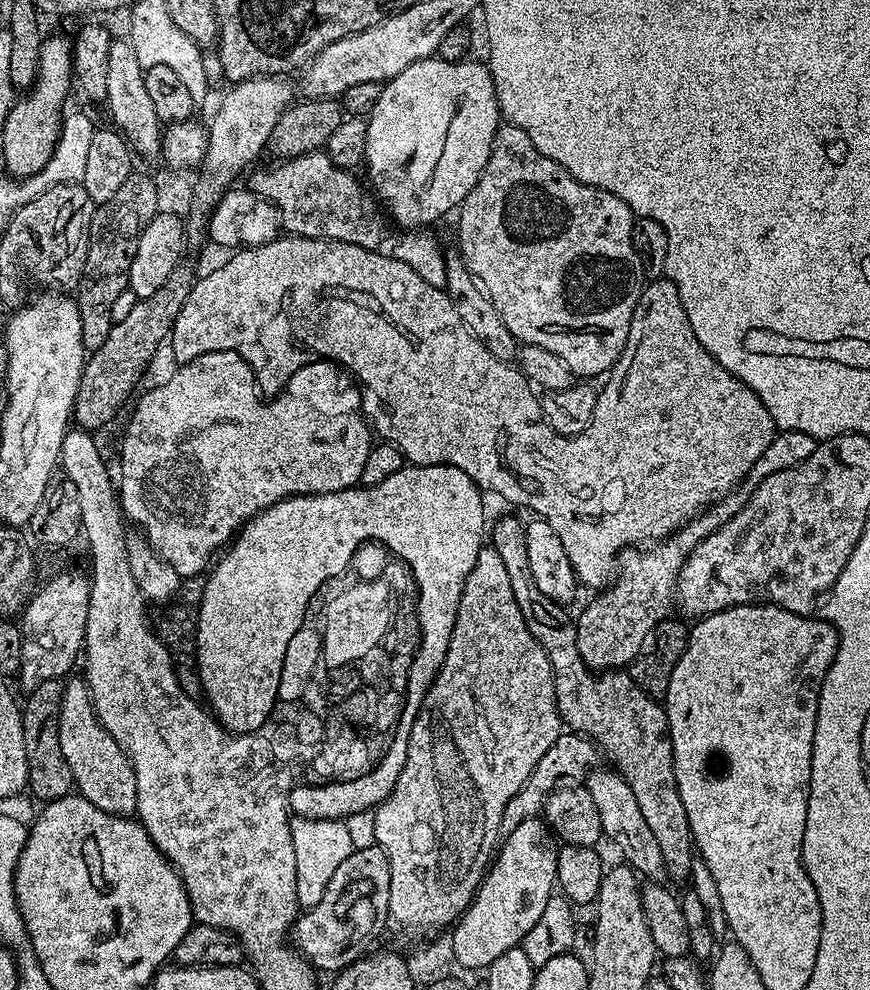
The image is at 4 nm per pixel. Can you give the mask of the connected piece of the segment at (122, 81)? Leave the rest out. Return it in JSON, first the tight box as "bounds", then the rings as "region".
{"bounds":[106,39,162,157],"region":[[[113,39],[110,46],[110,62],[106,70],[106,90],[108,91],[106,107],[112,115],[111,123],[119,129],[137,157],[159,157],[162,152],[162,121],[154,110],[150,93],[146,90],[145,71],[145,68],[138,66],[138,57],[134,54],[132,43],[127,39]]]}

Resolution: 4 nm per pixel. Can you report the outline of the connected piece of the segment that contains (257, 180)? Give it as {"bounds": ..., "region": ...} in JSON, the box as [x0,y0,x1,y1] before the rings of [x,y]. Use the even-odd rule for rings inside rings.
{"bounds":[246,151,386,250],"region":[[[327,151],[302,154],[273,165],[273,168],[257,167],[246,184],[274,205],[285,233],[315,240],[337,240],[373,250],[381,247],[380,231],[386,216],[377,197],[365,185],[364,189],[349,169],[337,166]]]}

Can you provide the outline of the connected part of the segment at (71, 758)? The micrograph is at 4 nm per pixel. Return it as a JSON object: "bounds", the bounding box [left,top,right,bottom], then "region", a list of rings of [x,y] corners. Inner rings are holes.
{"bounds":[58,680,138,817],"region":[[[71,680],[65,683],[62,694],[58,742],[61,743],[62,757],[69,764],[73,774],[75,791],[94,802],[98,810],[106,810],[106,814],[131,817],[138,802],[138,786],[132,764],[122,745],[100,725],[87,680]]]}

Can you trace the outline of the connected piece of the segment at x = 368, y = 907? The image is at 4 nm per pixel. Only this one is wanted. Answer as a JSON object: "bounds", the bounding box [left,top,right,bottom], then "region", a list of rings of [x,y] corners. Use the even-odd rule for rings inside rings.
{"bounds":[290,846,390,974],"region":[[[378,846],[357,847],[334,870],[318,906],[301,911],[290,933],[301,956],[321,973],[335,974],[349,968],[369,951],[368,943],[390,924],[390,862]]]}

